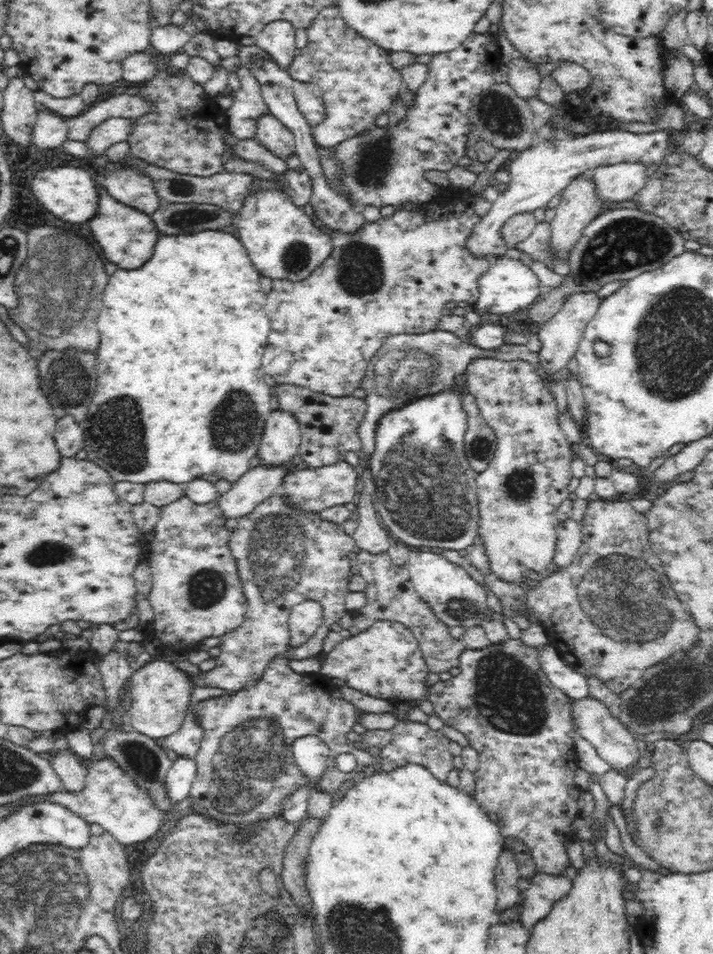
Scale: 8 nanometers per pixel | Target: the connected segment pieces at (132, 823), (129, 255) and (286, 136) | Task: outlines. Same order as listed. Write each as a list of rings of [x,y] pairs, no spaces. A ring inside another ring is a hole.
[[[109,758],[96,760],[88,768],[85,786],[81,792],[54,792],[47,795],[44,801],[61,804],[89,824],[100,824],[105,832],[109,832],[124,846],[144,842],[156,833],[162,835],[162,811],[154,805],[149,793],[144,788],[139,788],[124,769]]]
[[[99,183],[96,189],[100,192],[98,194],[100,208],[98,208],[98,216],[94,216],[94,220],[90,222],[90,228],[94,232],[94,238],[98,240],[99,247],[102,248],[102,255],[106,256],[106,260],[110,260],[108,264],[114,262],[118,264],[118,268],[140,268],[152,258],[154,246],[160,236],[158,230],[154,228],[151,215],[118,202]],[[114,234],[124,234],[124,236],[114,236]]]
[[[270,113],[258,118],[254,139],[285,161],[295,152],[295,136]]]

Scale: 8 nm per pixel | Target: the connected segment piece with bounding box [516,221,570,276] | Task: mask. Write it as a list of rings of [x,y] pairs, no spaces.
[[[547,221],[539,222],[532,235],[528,236],[524,242],[520,242],[516,249],[531,256],[534,261],[544,263],[552,272],[566,276],[566,274],[570,274],[570,265],[551,252],[551,239],[550,223]]]

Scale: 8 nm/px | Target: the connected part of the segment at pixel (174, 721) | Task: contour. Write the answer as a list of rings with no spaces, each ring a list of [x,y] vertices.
[[[153,659],[143,667],[137,668],[129,682],[132,701],[128,723],[136,732],[158,740],[170,736],[182,727],[192,708],[191,694],[195,687],[188,674],[179,670],[173,663]]]

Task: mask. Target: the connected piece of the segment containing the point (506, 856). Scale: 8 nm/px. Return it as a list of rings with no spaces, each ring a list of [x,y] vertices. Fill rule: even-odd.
[[[503,850],[498,857],[496,869],[497,910],[509,909],[514,904],[521,904],[522,897],[516,884],[521,876],[518,874],[518,860],[510,850]]]

